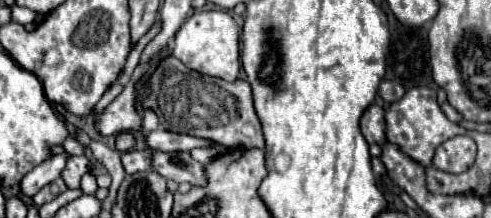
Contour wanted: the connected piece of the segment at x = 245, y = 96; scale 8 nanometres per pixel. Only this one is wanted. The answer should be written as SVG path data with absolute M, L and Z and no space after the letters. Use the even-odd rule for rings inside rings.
M175 55L163 57L149 75L147 93L141 99L141 107L143 111L155 111L161 127L167 131L205 137L227 147L265 147L261 123L253 109L249 83L241 79L227 83L217 77L201 75L185 67Z

